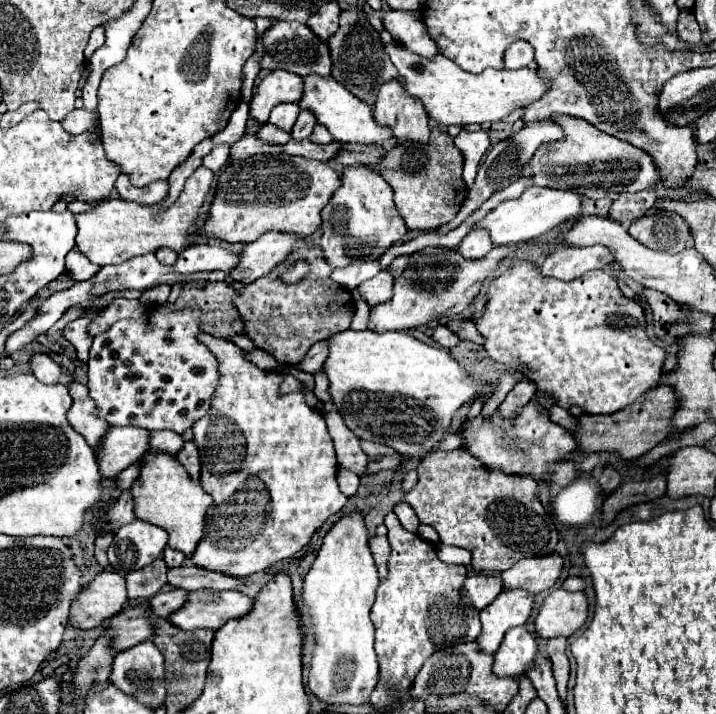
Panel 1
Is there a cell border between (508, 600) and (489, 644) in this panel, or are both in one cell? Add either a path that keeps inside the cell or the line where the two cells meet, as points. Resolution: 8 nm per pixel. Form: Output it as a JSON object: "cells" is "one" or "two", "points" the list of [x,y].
{"cells":"one","points":[[497,621]]}

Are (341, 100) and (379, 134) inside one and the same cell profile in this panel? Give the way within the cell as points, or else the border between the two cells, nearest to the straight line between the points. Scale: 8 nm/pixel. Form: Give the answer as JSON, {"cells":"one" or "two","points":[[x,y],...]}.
{"cells":"one","points":[[364,129]]}

